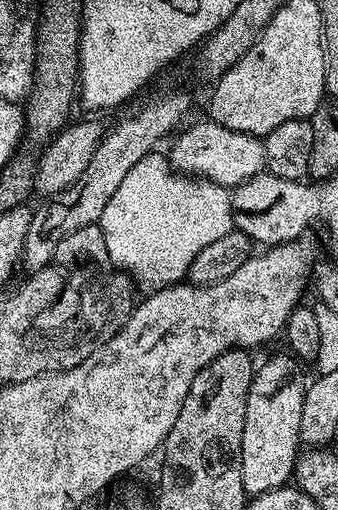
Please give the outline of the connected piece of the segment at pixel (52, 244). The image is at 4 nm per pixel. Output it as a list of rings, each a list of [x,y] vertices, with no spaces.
[[[160,90],[153,98],[146,99],[133,114],[126,115],[117,126],[109,125],[100,139],[100,147],[94,156],[90,156],[90,164],[82,168],[78,180],[74,180],[74,184],[61,194],[45,201],[48,203],[33,213],[30,224],[24,230],[23,269],[25,266],[25,271],[31,272],[53,265],[58,244],[66,240],[70,232],[97,225],[102,212],[106,212],[106,204],[110,204],[110,196],[118,192],[118,184],[122,184],[126,172],[130,172],[138,160],[153,153],[159,147],[156,145],[177,129],[175,126],[187,116],[191,106],[192,98],[186,91]]]

